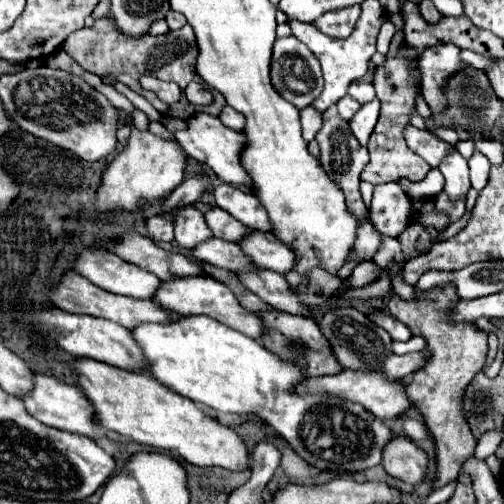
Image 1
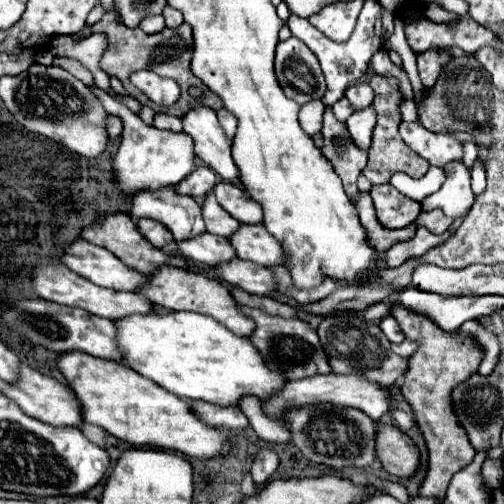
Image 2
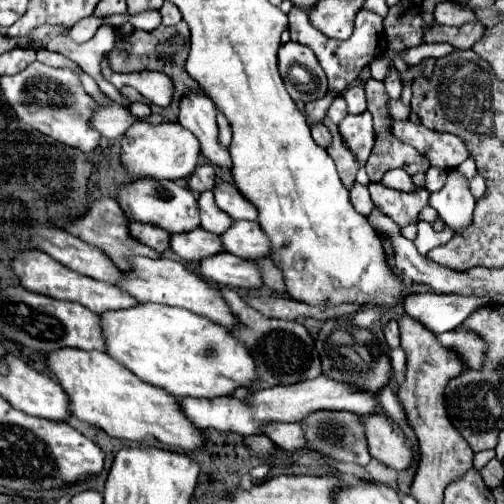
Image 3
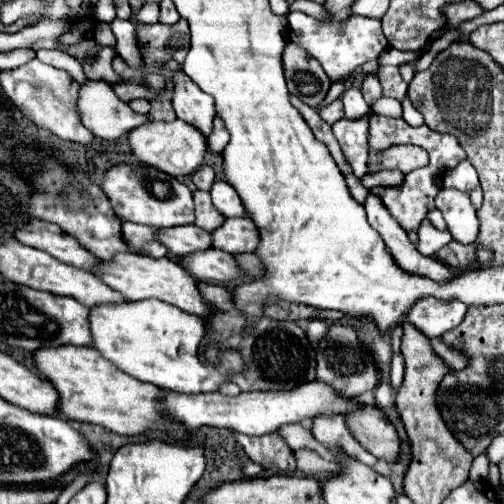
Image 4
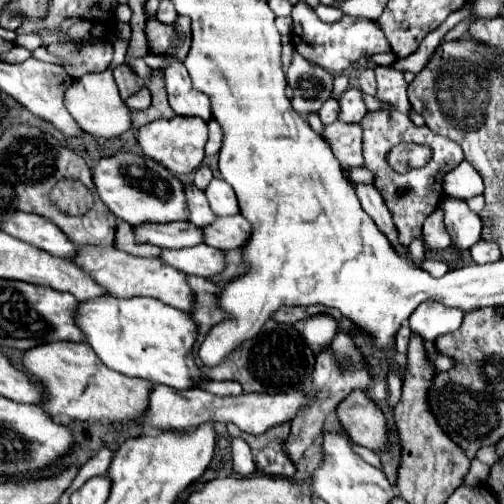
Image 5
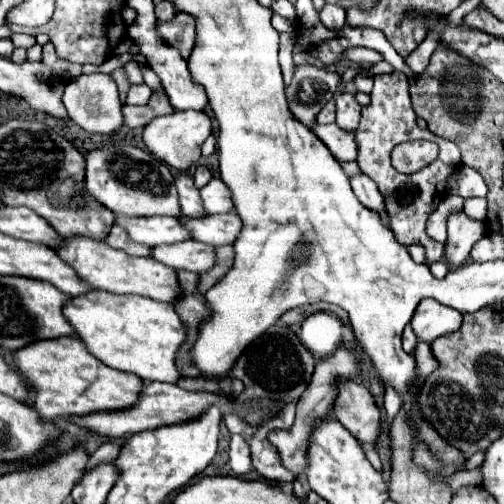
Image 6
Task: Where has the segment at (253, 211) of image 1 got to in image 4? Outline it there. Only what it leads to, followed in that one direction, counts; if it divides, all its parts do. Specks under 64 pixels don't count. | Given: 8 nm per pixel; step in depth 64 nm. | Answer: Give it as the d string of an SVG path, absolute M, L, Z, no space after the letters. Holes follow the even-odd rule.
M224 180L214 182L210 194L212 194L214 206L216 206L226 218L232 218L232 216L246 218L246 216L248 216L248 210L244 208L240 196L236 194L236 190L234 190L228 182L224 182Z

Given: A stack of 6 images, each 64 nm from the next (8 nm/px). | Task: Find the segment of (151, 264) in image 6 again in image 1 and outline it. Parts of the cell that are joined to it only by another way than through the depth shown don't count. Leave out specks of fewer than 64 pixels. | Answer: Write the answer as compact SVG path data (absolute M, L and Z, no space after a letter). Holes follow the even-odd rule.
M198 276L198 278L172 278L168 282L162 282L160 290L156 292L156 302L166 308L172 310L180 316L210 316L214 320L218 320L220 324L238 330L254 340L258 340L264 334L264 322L260 318L258 312L250 312L246 308L240 306L240 302L236 300L236 296L232 294L232 290L228 290L222 282L214 280L212 276Z

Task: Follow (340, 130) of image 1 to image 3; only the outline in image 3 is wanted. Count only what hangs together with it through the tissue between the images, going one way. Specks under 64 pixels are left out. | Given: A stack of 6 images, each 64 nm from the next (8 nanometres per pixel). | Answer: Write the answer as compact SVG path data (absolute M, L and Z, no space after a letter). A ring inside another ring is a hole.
M328 118L322 120L322 124L330 130L332 134L332 144L326 148L330 158L336 162L336 168L338 168L338 174L342 178L342 184L352 190L352 184L356 182L356 172L358 172L358 164L356 164L356 156L352 156L350 148L344 144L344 140L340 140L340 130L338 130L338 124L330 122Z

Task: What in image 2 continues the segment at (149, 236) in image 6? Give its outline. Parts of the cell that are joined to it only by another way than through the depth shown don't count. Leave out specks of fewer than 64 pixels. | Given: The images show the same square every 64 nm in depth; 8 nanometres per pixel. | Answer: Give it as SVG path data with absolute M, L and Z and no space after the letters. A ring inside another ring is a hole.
M208 232L202 236L196 236L196 238L178 242L178 252L192 262L202 262L208 266L224 264L224 262L236 258L236 252L228 238L214 236Z

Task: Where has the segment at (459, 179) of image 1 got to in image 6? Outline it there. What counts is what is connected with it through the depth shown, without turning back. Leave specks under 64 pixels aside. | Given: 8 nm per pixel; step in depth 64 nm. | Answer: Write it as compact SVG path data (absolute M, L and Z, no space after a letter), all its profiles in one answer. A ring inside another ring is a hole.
M456 210L448 216L448 242L446 262L450 266L462 266L470 258L472 246L486 234L484 222L466 216L464 210Z

